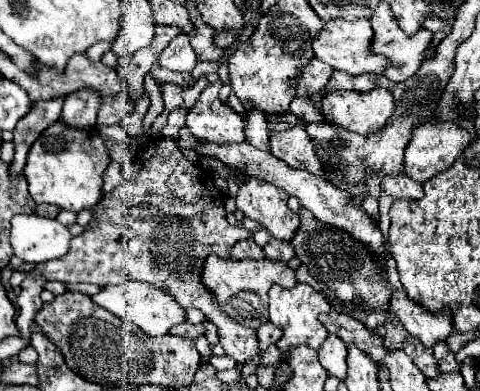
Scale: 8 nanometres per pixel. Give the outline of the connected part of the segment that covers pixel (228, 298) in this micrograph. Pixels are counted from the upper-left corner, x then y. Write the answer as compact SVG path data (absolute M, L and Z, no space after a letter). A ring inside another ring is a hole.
M211 254L203 266L203 284L215 294L221 310L225 310L235 322L247 326L247 328L259 328L263 322L267 322L267 292L273 284L297 284L295 270L289 268L287 262L277 260L231 260L231 258L219 258Z

